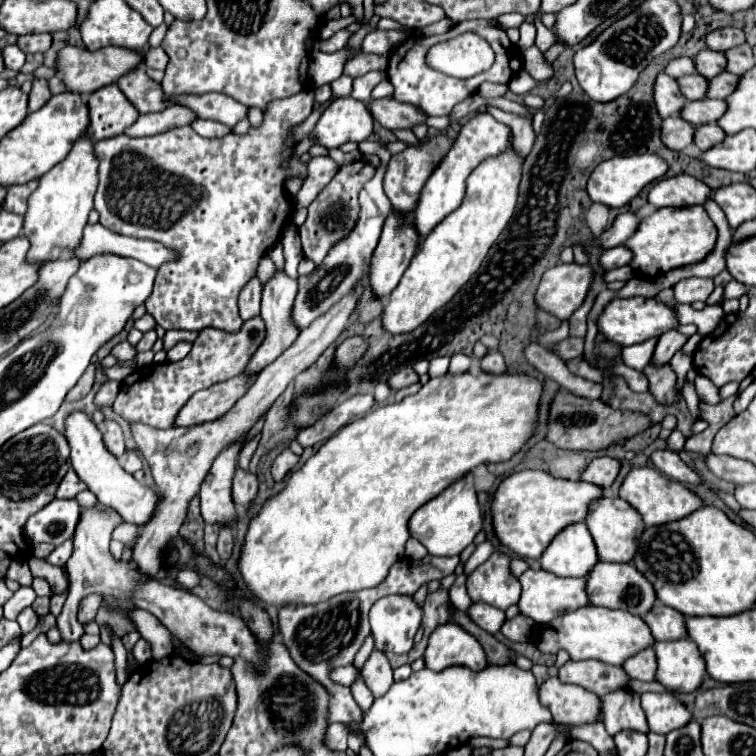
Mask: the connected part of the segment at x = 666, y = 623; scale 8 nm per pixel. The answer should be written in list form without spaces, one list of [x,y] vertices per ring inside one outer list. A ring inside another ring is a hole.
[[[660,600],[644,616],[644,620],[650,626],[652,636],[656,640],[682,640],[682,638],[688,638],[684,614],[676,612],[674,608],[668,608],[668,606],[660,604]]]

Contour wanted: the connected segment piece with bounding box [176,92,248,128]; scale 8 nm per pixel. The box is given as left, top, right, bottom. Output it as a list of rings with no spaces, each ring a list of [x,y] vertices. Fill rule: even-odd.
[[[210,92],[202,96],[180,96],[176,102],[192,108],[192,112],[196,112],[200,118],[210,118],[230,128],[234,128],[240,120],[248,118],[248,108],[244,104],[218,92]]]

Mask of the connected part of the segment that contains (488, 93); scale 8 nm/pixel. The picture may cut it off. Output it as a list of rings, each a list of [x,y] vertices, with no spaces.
[[[484,82],[478,90],[478,94],[482,98],[498,98],[498,96],[504,96],[508,92],[508,86],[500,86],[500,84],[490,84],[490,82]]]

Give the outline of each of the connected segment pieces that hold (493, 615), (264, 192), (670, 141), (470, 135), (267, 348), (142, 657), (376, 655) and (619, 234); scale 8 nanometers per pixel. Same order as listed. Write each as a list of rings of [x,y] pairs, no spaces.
[[[472,604],[468,614],[480,628],[484,628],[490,634],[500,632],[502,624],[506,622],[506,614],[494,606],[488,606],[488,604]]]
[[[304,90],[304,92],[296,94],[296,96],[270,102],[268,110],[264,112],[262,126],[258,130],[250,128],[248,134],[244,134],[244,136],[228,134],[224,138],[202,138],[192,128],[180,126],[180,128],[168,130],[164,134],[150,136],[150,138],[130,138],[126,134],[120,134],[120,136],[112,136],[112,138],[106,138],[106,140],[100,140],[100,142],[94,144],[94,152],[96,152],[96,158],[100,162],[100,166],[98,166],[100,182],[98,182],[98,190],[96,190],[96,198],[94,198],[94,208],[100,214],[100,224],[106,226],[108,230],[116,232],[116,234],[126,234],[126,236],[132,236],[132,238],[146,238],[146,240],[162,242],[164,246],[172,248],[172,252],[176,252],[176,260],[170,260],[168,264],[162,264],[158,268],[154,290],[152,290],[152,294],[146,300],[146,312],[152,314],[154,320],[164,330],[172,330],[172,328],[178,328],[178,330],[202,330],[202,328],[212,326],[212,328],[222,328],[226,332],[236,332],[242,326],[244,320],[240,320],[240,314],[238,314],[238,308],[236,308],[238,294],[240,294],[242,286],[256,274],[258,260],[266,254],[266,250],[274,242],[278,242],[278,236],[282,232],[282,224],[286,224],[286,220],[292,214],[292,202],[288,200],[288,196],[284,192],[284,182],[290,176],[302,176],[302,178],[306,176],[306,164],[302,164],[300,160],[286,162],[286,158],[290,156],[292,146],[294,146],[290,136],[288,136],[288,132],[290,132],[292,126],[296,126],[302,120],[306,120],[310,116],[312,108],[314,108],[314,92],[312,90]]]
[[[680,116],[666,118],[662,122],[662,142],[670,150],[684,150],[692,144],[692,136],[696,134],[696,126],[688,124],[686,120],[680,120]]]
[[[480,112],[480,114],[472,116],[460,128],[458,136],[452,142],[450,152],[444,154],[444,158],[434,168],[430,180],[424,184],[424,188],[420,192],[420,200],[418,200],[416,210],[414,210],[414,222],[416,222],[416,228],[418,228],[422,238],[428,236],[438,222],[442,222],[452,210],[456,210],[460,206],[460,202],[464,198],[464,192],[466,192],[466,178],[468,178],[468,174],[480,162],[484,162],[484,158],[500,156],[502,152],[506,152],[510,148],[510,144],[512,144],[512,130],[510,130],[510,126],[498,122],[488,112]]]
[[[276,270],[274,276],[264,284],[264,288],[262,288],[262,310],[260,310],[260,316],[264,318],[264,322],[268,326],[268,336],[262,342],[262,346],[256,350],[256,354],[252,356],[246,372],[260,372],[264,366],[268,366],[270,362],[274,362],[296,340],[298,330],[296,330],[296,326],[290,320],[290,308],[292,308],[292,302],[296,298],[296,292],[298,292],[298,282],[294,278],[290,278],[284,270]]]
[[[140,638],[138,642],[136,642],[136,646],[134,646],[134,658],[140,662],[140,664],[144,664],[144,662],[148,662],[150,658],[152,658],[152,650],[150,650],[150,644],[148,644],[148,640],[144,640],[144,638]]]
[[[374,650],[370,654],[370,658],[366,660],[366,664],[360,670],[360,674],[362,674],[366,686],[372,690],[374,698],[384,696],[384,692],[388,692],[388,688],[394,682],[394,678],[392,678],[392,666],[390,666],[388,658],[382,652],[378,652],[378,650]]]
[[[632,210],[620,214],[620,216],[614,220],[612,228],[606,230],[606,232],[598,238],[600,246],[602,246],[602,248],[622,246],[622,244],[624,244],[624,242],[634,234],[634,232],[636,232],[638,224],[640,224],[640,220],[638,220],[638,216],[636,216]]]

